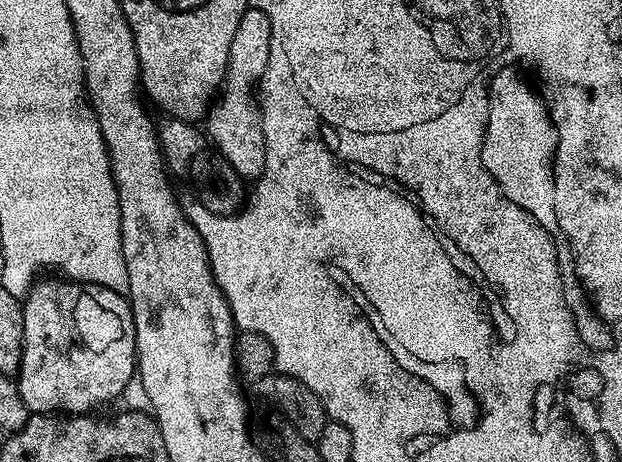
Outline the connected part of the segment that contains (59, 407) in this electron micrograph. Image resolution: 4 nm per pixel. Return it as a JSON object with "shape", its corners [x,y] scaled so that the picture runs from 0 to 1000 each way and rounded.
{"shape":[[[95,604],[96,608],[59,606],[37,645],[39,662],[39,749],[35,751],[35,786],[29,810],[29,831],[35,870],[51,898],[141,898],[159,877],[172,868],[198,861],[203,829],[209,829],[219,814],[219,710],[212,688],[212,665],[207,645],[198,634],[185,634],[162,617],[137,617],[132,608]]]}

